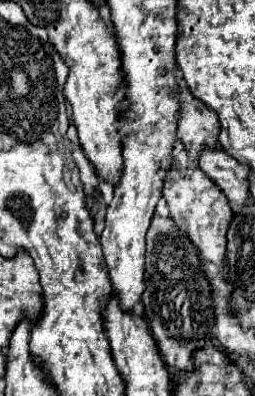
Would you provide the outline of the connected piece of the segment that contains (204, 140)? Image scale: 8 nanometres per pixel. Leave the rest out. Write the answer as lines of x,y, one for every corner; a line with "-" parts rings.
181,88
179,96
181,96
181,120
177,138
183,142
185,150
199,152
217,148
219,136
217,114
209,110
203,102
197,102
197,98
187,88

